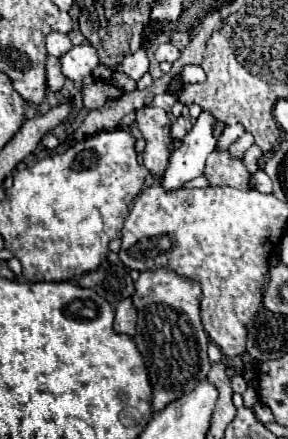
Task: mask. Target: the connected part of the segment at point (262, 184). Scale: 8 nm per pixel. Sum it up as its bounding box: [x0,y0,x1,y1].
[252,170,272,194]

